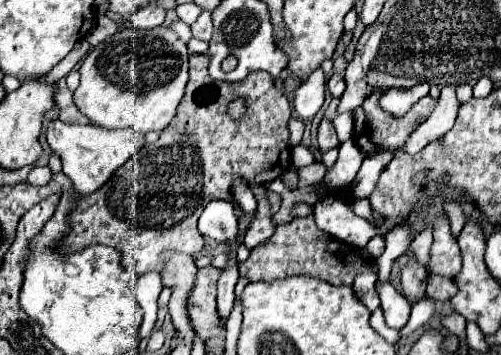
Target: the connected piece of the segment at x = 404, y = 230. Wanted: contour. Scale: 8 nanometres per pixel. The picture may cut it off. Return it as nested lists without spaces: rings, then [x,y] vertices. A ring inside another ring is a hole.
[[[405,222],[405,224],[396,226],[396,229],[392,229],[384,239],[386,239],[386,251],[382,253],[382,257],[378,257],[378,267],[380,267],[378,279],[380,281],[388,279],[392,263],[398,259],[398,255],[402,255],[408,249],[408,245],[414,239],[414,233],[410,224]]]

